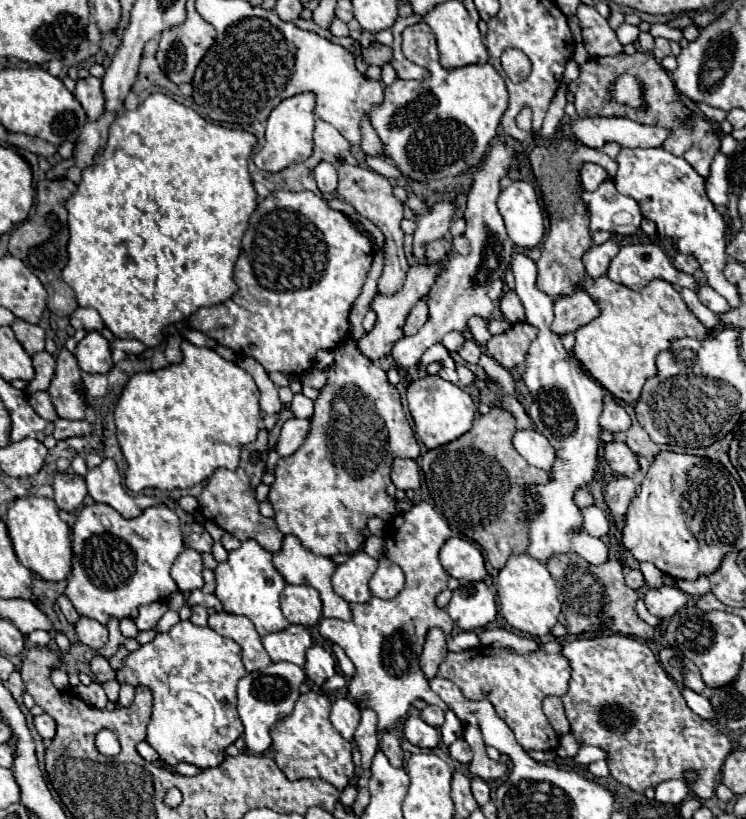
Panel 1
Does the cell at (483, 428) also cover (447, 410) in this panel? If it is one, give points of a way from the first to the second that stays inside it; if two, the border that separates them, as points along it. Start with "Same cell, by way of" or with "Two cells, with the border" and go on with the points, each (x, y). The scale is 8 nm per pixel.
Two cells, with the border (425, 450), (438, 448), (443, 444), (449, 444), (449, 442), (463, 437), (471, 430), (476, 418)

